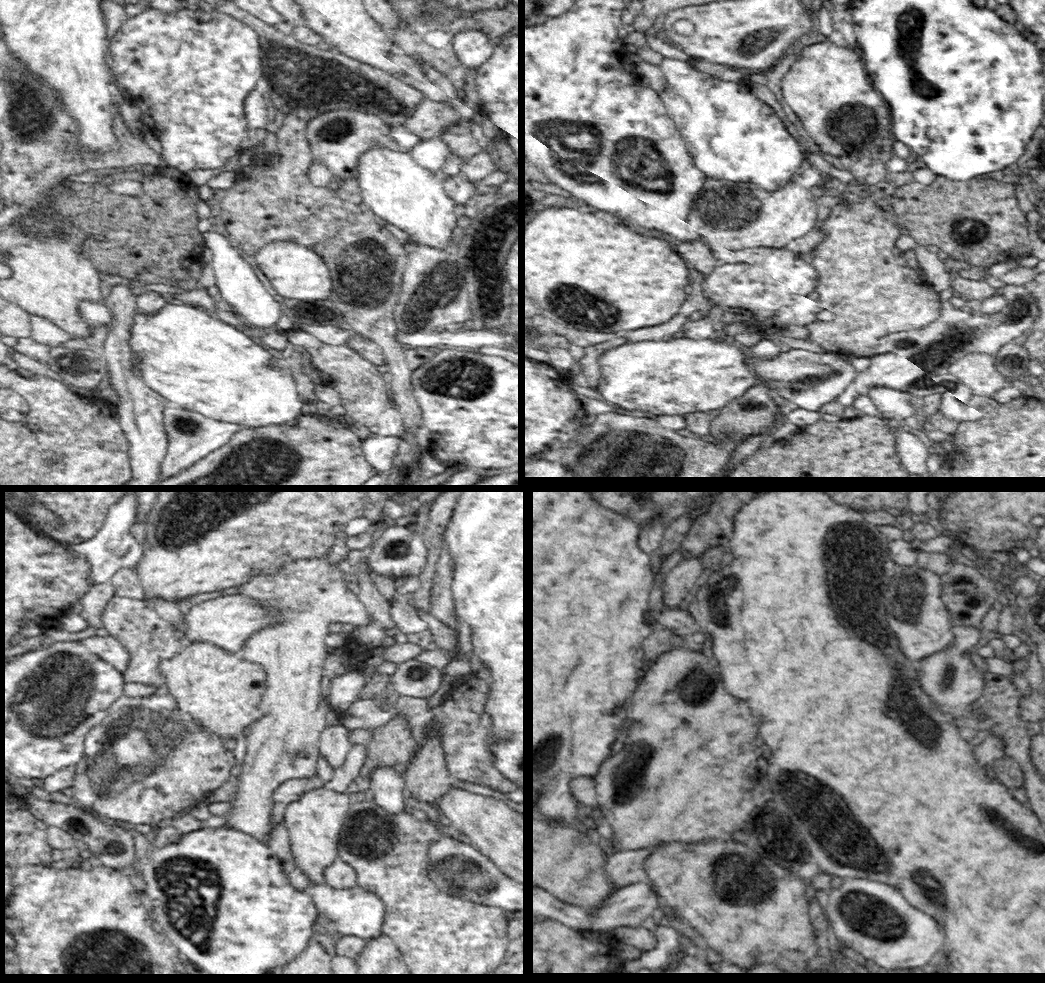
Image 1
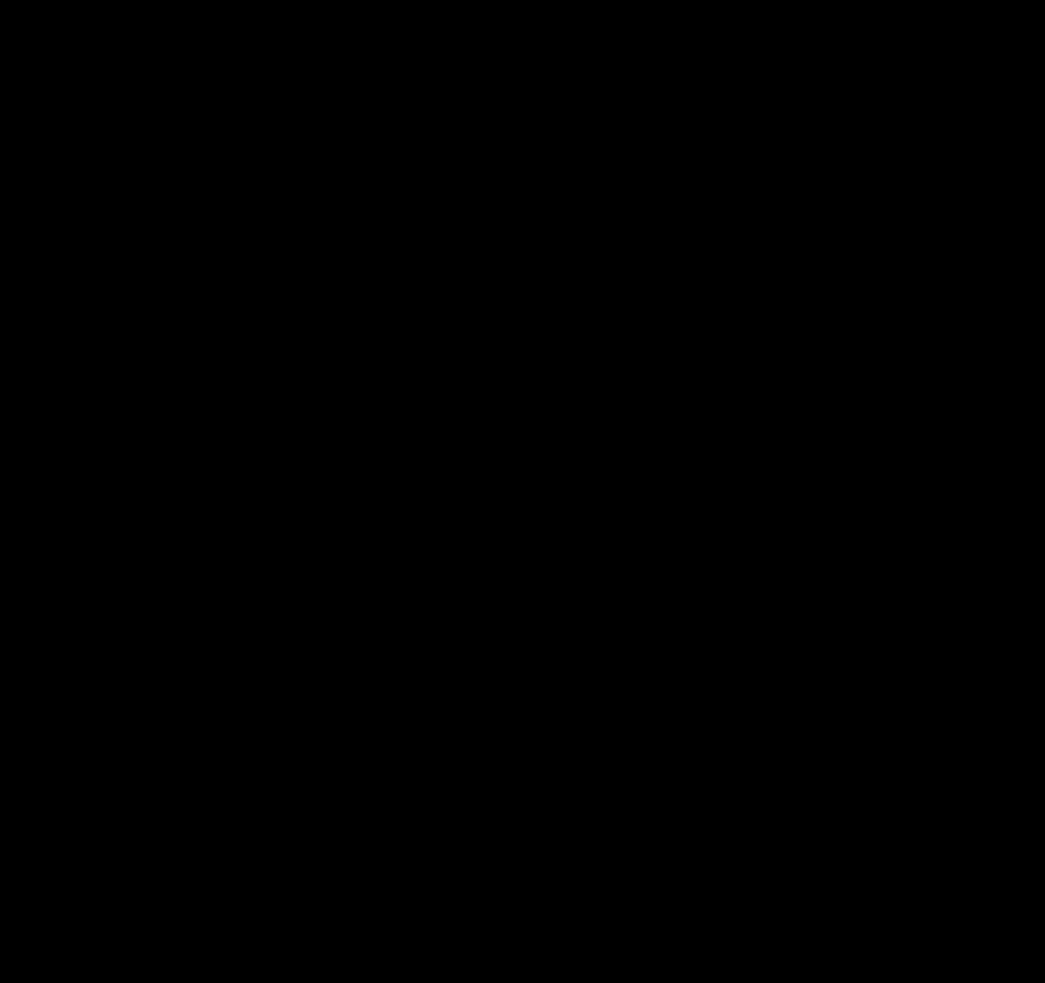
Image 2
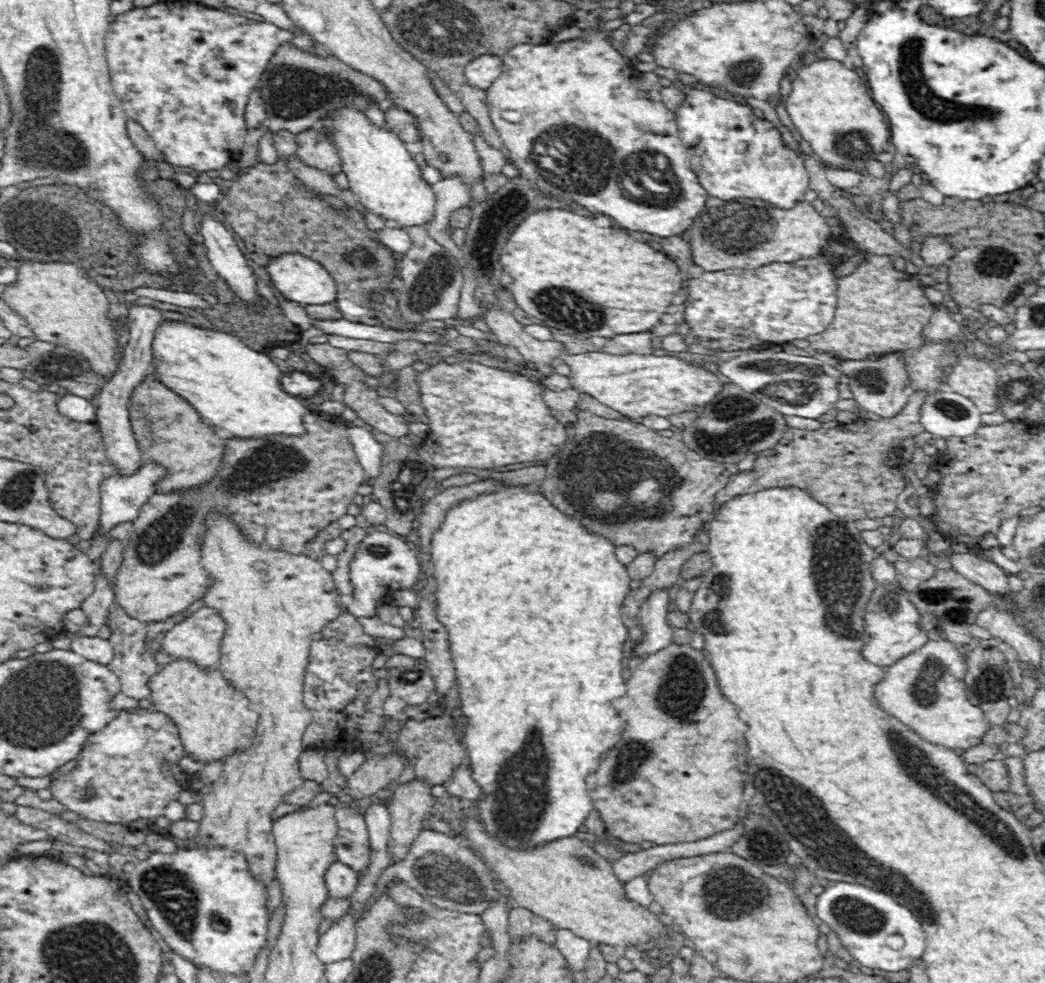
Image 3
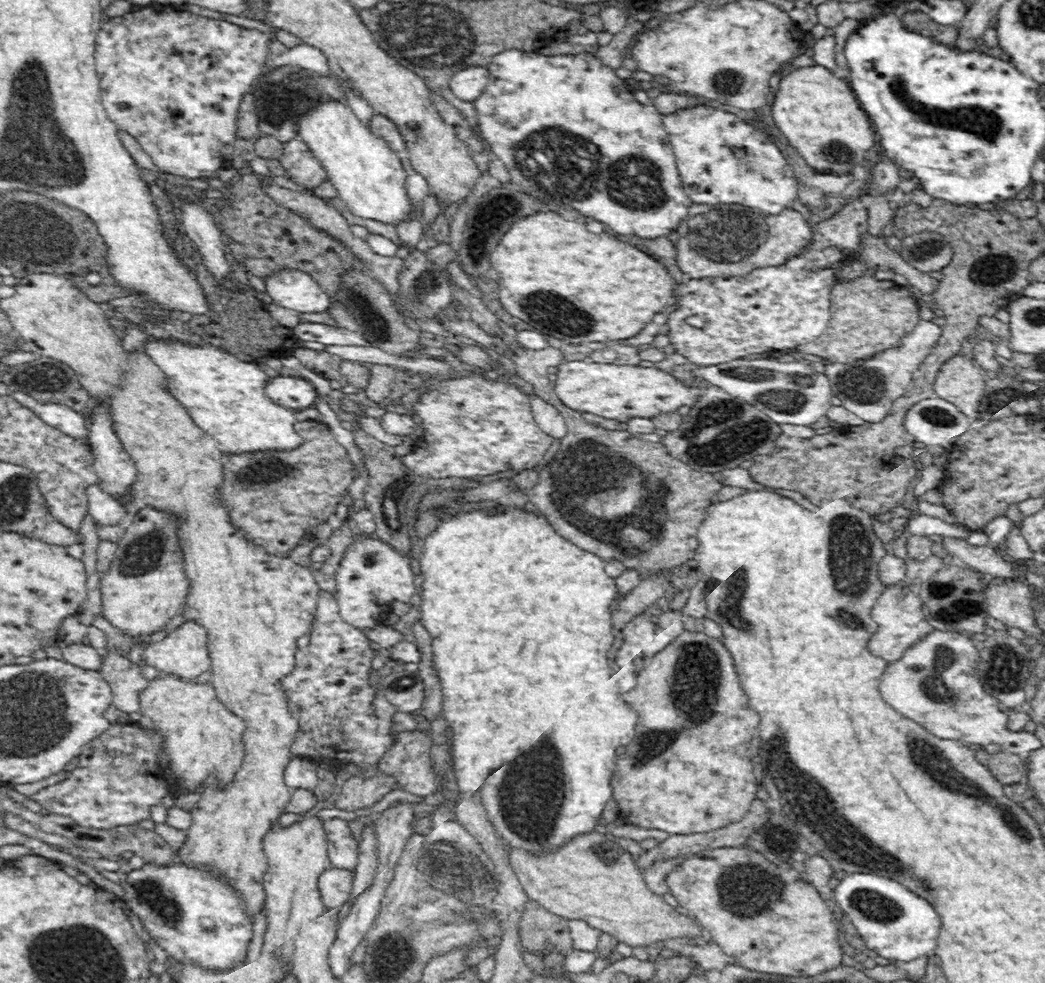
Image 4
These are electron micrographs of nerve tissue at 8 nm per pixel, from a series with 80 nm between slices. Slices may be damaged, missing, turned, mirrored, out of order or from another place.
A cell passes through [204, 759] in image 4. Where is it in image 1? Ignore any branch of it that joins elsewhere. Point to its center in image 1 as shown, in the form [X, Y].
[219, 689]

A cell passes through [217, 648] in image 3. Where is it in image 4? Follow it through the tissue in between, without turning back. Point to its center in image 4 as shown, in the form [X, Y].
[186, 654]

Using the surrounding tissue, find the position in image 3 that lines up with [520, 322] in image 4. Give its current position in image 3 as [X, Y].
[531, 314]

